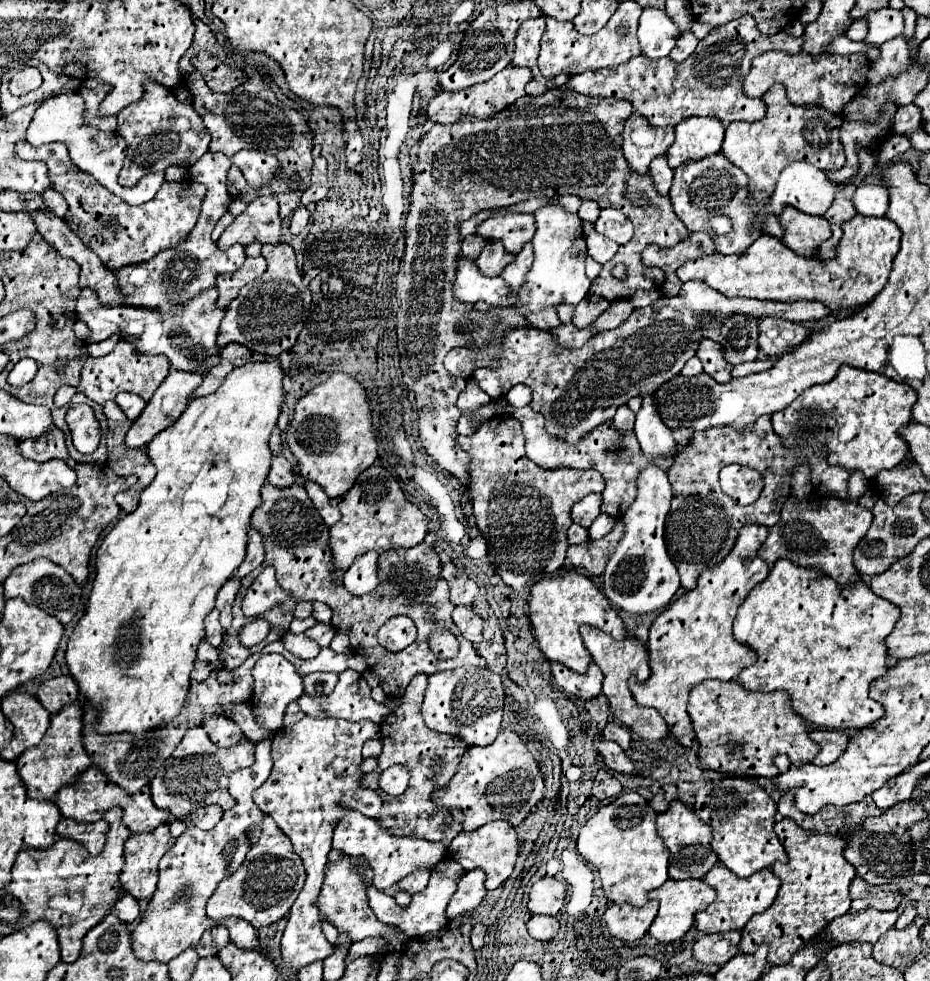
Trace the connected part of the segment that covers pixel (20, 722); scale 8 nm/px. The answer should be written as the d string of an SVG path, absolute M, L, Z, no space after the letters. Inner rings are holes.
M13 692L3 698L1 712L15 726L15 736L7 748L1 750L1 758L15 762L29 746L37 746L49 728L51 714L43 710L41 702L29 694Z

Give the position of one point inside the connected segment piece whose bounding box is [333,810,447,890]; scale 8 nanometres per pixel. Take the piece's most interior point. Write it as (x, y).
(392, 858)

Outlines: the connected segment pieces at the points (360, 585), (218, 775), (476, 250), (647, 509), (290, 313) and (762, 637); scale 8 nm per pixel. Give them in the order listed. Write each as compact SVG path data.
M365 552L365 554L361 554L361 558L355 558L351 570L345 572L345 576L343 576L343 584L355 596L363 596L363 594L369 594L371 590L375 590L375 586L379 584L377 552Z
M191 728L187 736L181 740L177 750L161 764L161 770L151 780L151 794L153 802L161 810L169 810L175 820L187 818L193 810L217 804L223 810L233 808L233 798L229 796L227 784L231 772L251 766L255 754L255 744L251 740L245 740L233 748L219 748L213 746L205 730Z
M479 234L465 236L463 242L461 242L461 256L469 258L469 260L475 260L481 254L483 246L485 246L485 240Z
M649 466L641 472L637 486L639 494L635 502L623 514L625 536L621 538L603 574L603 592L607 586L607 598L613 606L635 614L647 614L661 610L671 602L679 590L679 574L667 554L663 538L665 516L671 504L671 484L667 480L667 472L659 466Z
M265 244L261 256L267 260L267 272L245 284L239 290L239 296L227 306L227 314L219 328L217 344L219 348L223 348L231 342L237 342L249 346L249 350L257 350L259 354L277 358L281 352L295 346L311 308L311 290L303 284L303 278L295 264L295 252L289 244Z
M781 560L775 562L769 576L755 586L755 590L745 598L745 602L739 606L733 630L741 630L741 642L745 646L749 646L755 654L757 654L757 662L749 668L745 668L739 674L739 682L751 690L751 692L773 692L773 690L785 690L791 698L791 706L793 710L805 718L809 724L813 726L823 726L823 728L831 728L831 730L861 730L865 726L871 726L873 722L877 722L883 716L883 706L875 700L871 700L869 694L869 684L877 678L881 678L887 672L887 646L885 646L885 638L891 634L891 630L895 628L897 620L899 620L899 610L897 606L893 606L889 600L877 596L871 592L871 588L861 580L855 582L853 586L837 586L837 582L833 582L833 578L821 574L821 570L811 570L811 568L801 568L801 566L793 566L793 562L789 560Z

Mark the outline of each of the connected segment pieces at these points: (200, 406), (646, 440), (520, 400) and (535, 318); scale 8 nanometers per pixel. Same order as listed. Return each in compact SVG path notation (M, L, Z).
M267 360L267 362L247 362L245 366L233 370L221 388L215 394L193 398L181 418L165 428L161 434L157 434L147 444L147 454L151 462L157 468L155 480L141 492L141 502L135 512L121 518L113 530L105 536L101 548L97 550L97 576L93 582L93 592L89 596L87 610L83 618L77 622L69 644L67 644L67 666L71 676L77 680L81 694L93 702L99 708L99 722L97 732L129 732L129 734L145 734L151 728L159 726L161 722L167 722L179 714L183 708L187 690L189 690L189 674L193 670L193 660L197 654L199 642L205 638L205 616L215 608L215 596L221 590L221 586L233 576L233 572L239 568L239 564L245 560L245 548L247 548L247 532L251 514L257 506L261 506L261 488L267 480L269 466L271 466L271 450L269 450L269 436L277 424L277 418L281 414L281 404L285 400L283 390L283 378L285 372L281 368L279 360Z
M653 396L643 398L643 406L635 418L635 434L645 454L665 456L675 448L671 430L663 424L661 416L657 414Z
M517 384L513 386L509 392L507 392L507 402L513 406L513 408L523 408L531 402L531 390L529 386L525 384Z
M543 310L543 312L537 312L537 314L529 314L527 316L527 322L533 326L533 328L539 328L539 330L553 330L557 328L561 322L559 322L559 316L557 316L557 310Z

